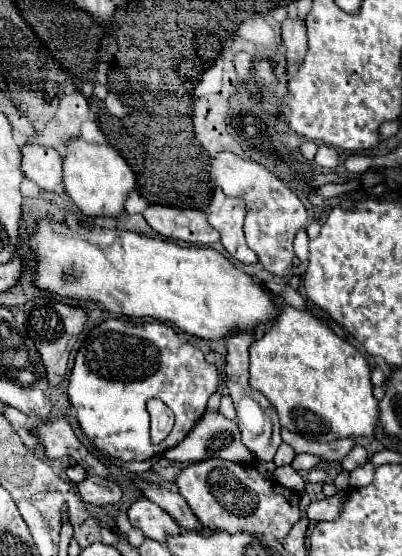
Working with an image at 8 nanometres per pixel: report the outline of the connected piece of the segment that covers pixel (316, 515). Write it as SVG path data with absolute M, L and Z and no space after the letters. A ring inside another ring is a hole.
M340 491L334 497L326 497L322 501L310 503L306 517L310 521L334 521L334 519L340 517L344 503L346 503L346 491Z

